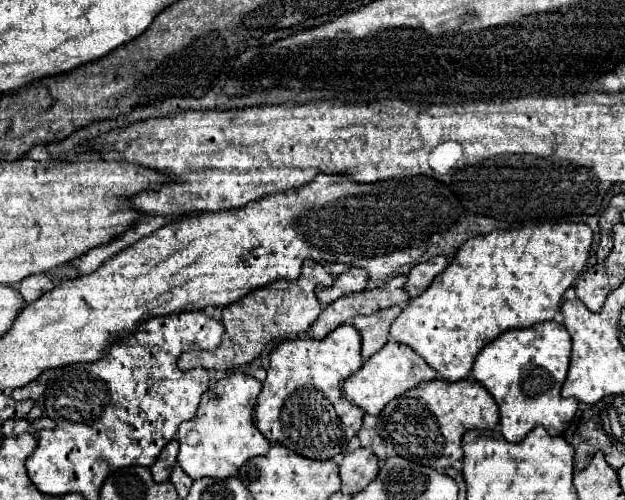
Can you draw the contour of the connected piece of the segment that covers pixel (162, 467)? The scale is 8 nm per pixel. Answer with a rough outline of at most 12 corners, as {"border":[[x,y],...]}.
{"border":[[173,439],[159,453],[151,467],[153,479],[169,479],[177,463],[179,443]]}

